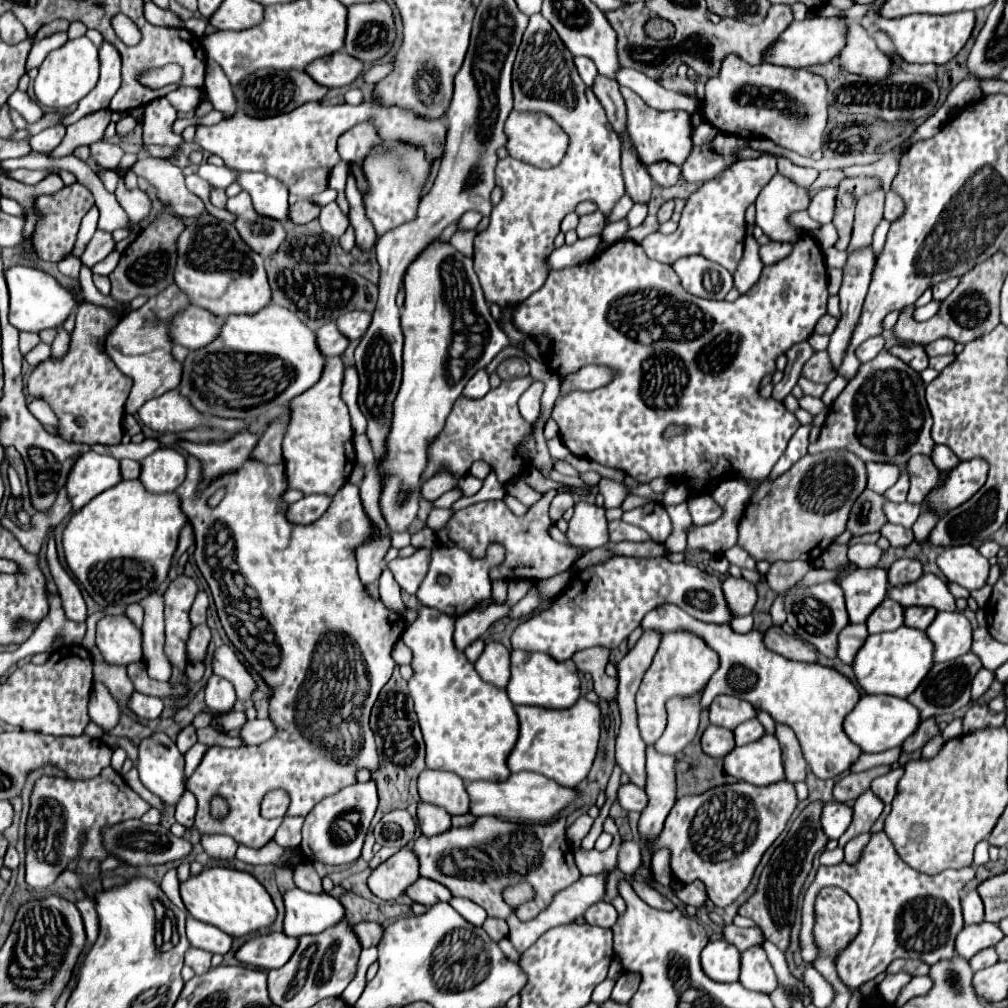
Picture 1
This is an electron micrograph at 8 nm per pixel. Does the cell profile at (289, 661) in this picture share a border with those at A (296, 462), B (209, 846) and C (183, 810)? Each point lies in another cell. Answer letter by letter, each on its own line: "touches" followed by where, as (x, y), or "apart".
A: touches (285, 475)
B: touches (223, 834)
C: touches (197, 804)

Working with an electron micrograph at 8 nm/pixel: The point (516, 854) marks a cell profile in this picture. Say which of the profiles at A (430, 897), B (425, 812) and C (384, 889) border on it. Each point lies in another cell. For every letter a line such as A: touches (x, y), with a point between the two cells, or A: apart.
A: touches (439, 882)
B: touches (436, 834)
C: touches (416, 859)

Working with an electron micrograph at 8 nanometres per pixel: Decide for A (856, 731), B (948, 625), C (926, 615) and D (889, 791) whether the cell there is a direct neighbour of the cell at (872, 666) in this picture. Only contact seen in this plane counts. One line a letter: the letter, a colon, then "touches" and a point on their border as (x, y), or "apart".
A: touches (883, 694)
B: touches (932, 645)
C: touches (913, 628)
D: apart

